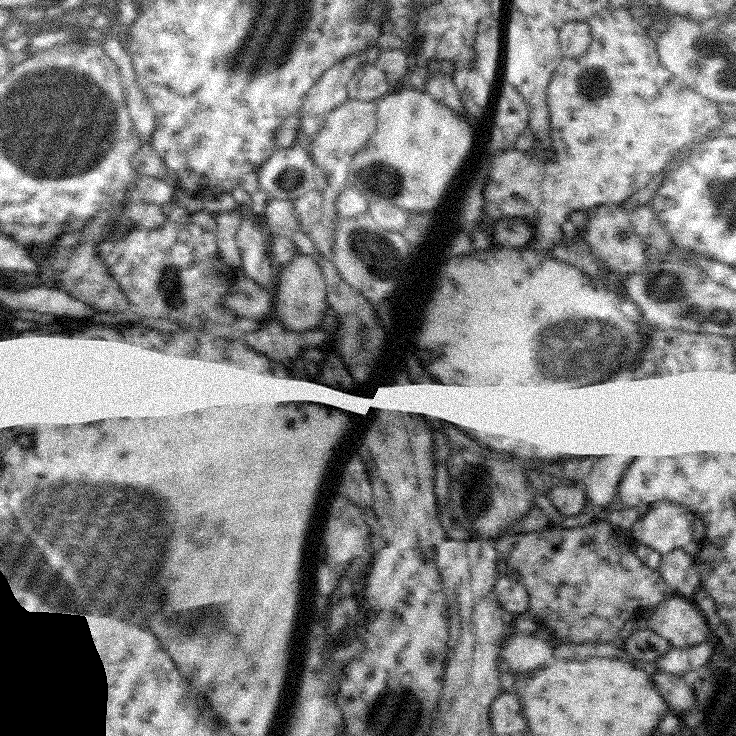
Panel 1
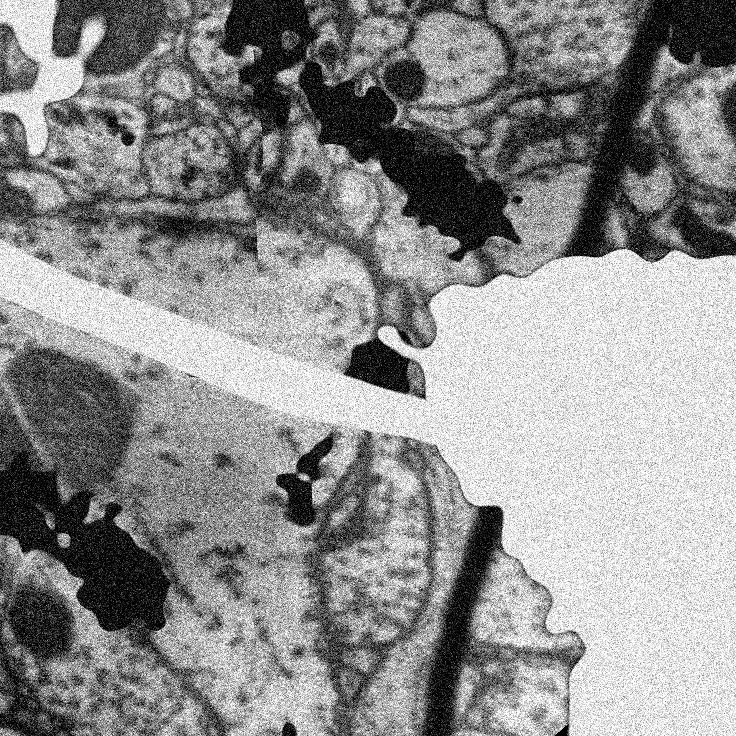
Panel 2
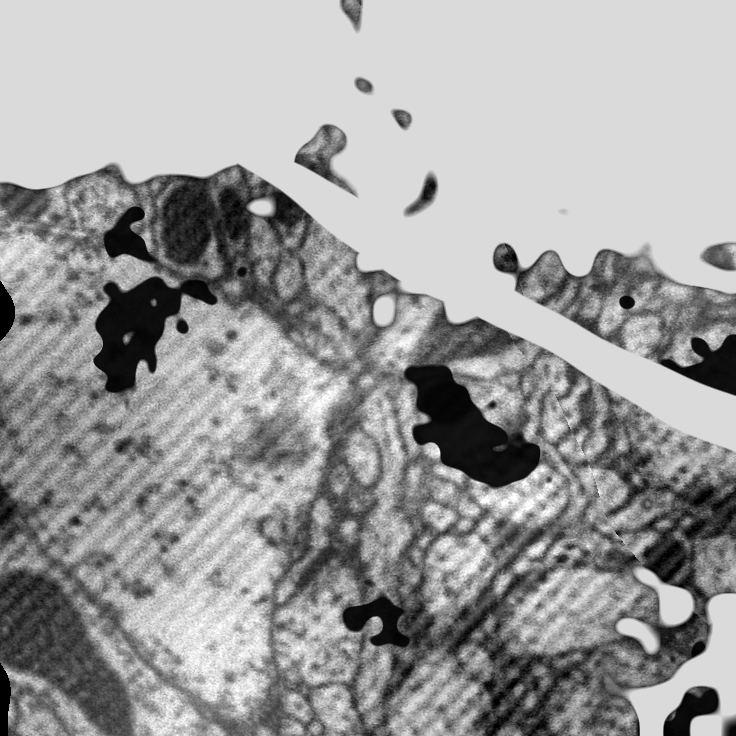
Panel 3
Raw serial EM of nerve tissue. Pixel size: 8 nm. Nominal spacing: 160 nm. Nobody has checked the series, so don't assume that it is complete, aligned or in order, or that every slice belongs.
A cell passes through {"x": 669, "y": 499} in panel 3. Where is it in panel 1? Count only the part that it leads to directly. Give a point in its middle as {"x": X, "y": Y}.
{"x": 679, "y": 661}

